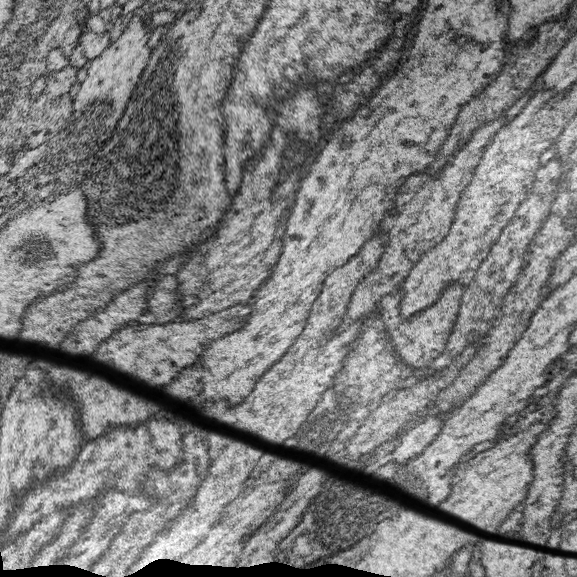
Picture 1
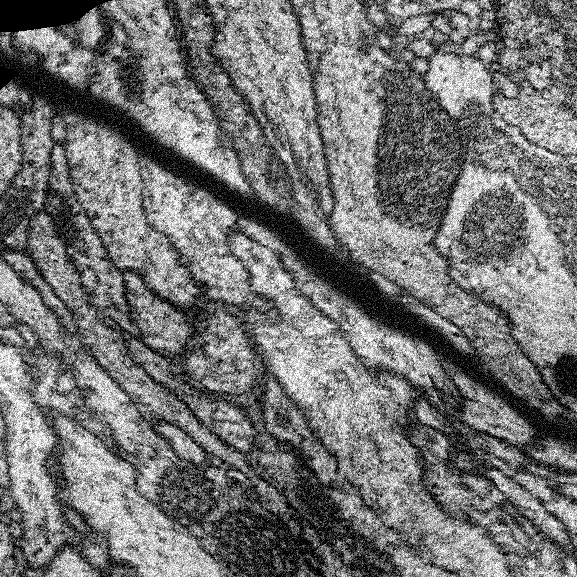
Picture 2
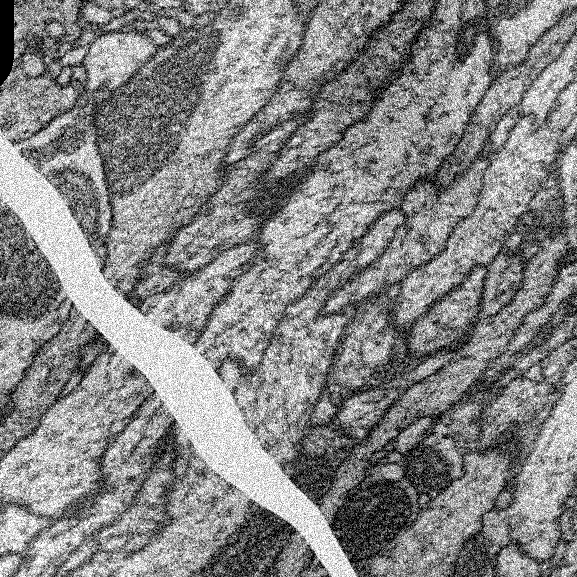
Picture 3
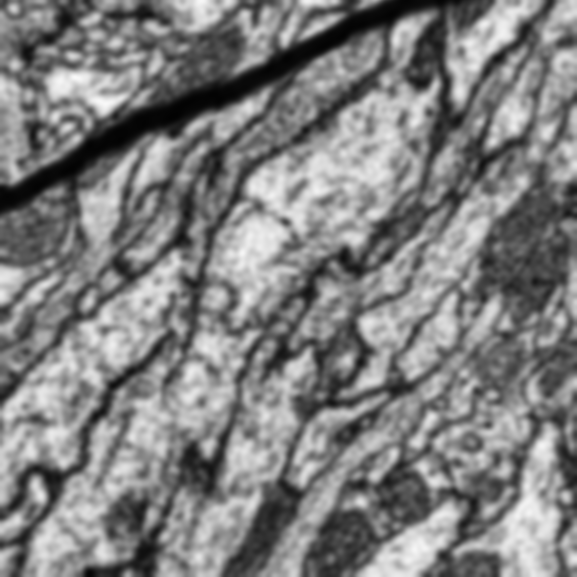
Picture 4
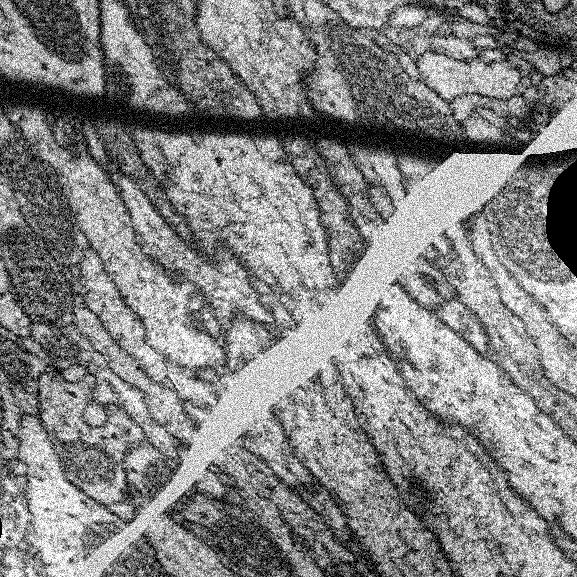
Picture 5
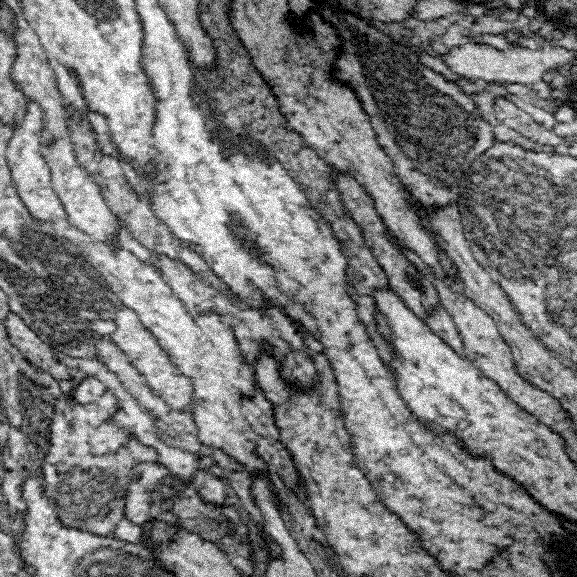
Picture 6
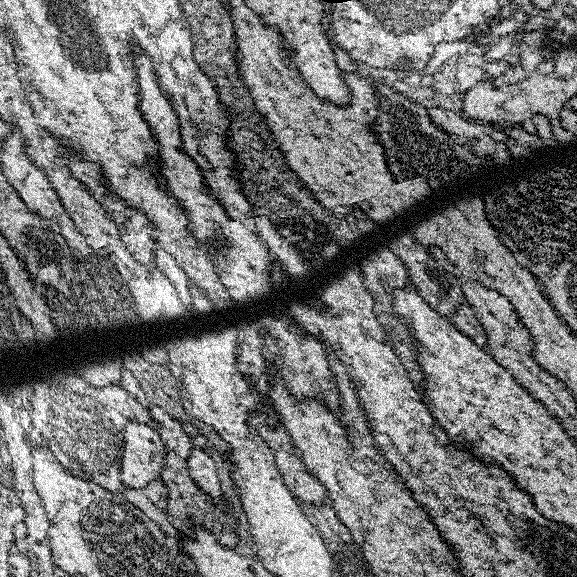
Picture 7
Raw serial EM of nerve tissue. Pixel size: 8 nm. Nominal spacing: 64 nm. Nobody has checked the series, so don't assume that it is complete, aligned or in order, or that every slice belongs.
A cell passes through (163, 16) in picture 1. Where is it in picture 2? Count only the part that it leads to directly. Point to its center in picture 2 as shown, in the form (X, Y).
(421, 48)

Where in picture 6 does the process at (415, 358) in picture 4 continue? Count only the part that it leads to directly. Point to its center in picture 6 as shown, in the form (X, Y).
(135, 339)

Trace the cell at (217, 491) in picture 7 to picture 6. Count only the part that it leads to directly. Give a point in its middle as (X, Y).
(213, 491)

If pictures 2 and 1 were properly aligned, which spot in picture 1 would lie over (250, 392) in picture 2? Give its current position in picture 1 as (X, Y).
(342, 411)

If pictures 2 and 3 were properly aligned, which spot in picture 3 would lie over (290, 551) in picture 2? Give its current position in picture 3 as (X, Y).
(339, 518)

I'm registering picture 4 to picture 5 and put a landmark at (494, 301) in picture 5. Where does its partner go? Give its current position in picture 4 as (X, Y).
(73, 280)

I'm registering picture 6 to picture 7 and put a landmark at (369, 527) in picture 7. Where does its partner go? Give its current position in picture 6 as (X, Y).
(340, 531)

